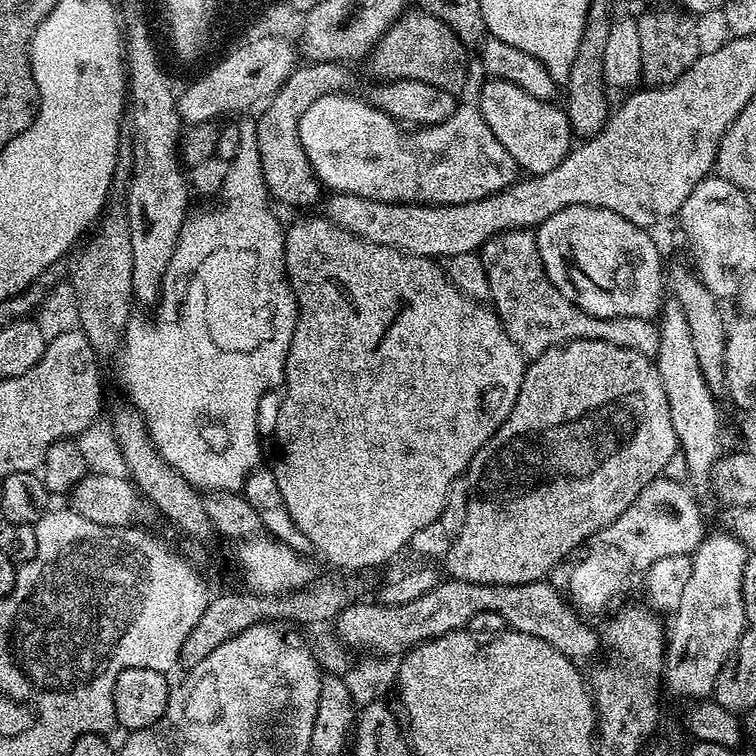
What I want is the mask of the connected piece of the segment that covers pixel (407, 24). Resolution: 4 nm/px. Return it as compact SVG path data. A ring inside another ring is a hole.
M423 9L405 11L366 58L374 80L412 79L460 94L468 80L467 47L444 22Z

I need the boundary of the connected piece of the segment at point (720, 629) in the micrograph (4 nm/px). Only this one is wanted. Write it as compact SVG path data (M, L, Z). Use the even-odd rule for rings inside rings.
M726 531L705 535L704 540L691 553L692 573L686 578L686 586L682 586L680 601L671 617L670 635L666 640L663 679L672 687L676 696L685 696L688 702L700 702L713 695L716 679L726 662L726 658L738 646L738 638L746 630L744 603L742 602L742 574L748 561L749 549L738 542Z

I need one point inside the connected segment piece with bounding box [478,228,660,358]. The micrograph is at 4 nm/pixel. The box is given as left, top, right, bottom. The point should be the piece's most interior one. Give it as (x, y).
(537, 316)

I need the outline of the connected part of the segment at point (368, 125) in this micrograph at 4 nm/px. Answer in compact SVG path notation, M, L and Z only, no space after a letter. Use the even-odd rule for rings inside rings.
M326 94L307 107L298 122L302 150L306 150L312 172L325 189L332 188L328 190L333 193L348 192L352 196L391 204L465 204L492 196L516 183L518 169L514 158L506 146L494 138L494 130L486 126L486 118L482 118L479 107L457 106L450 118L442 123L409 130L401 121L393 120L367 99L359 100L356 96Z

